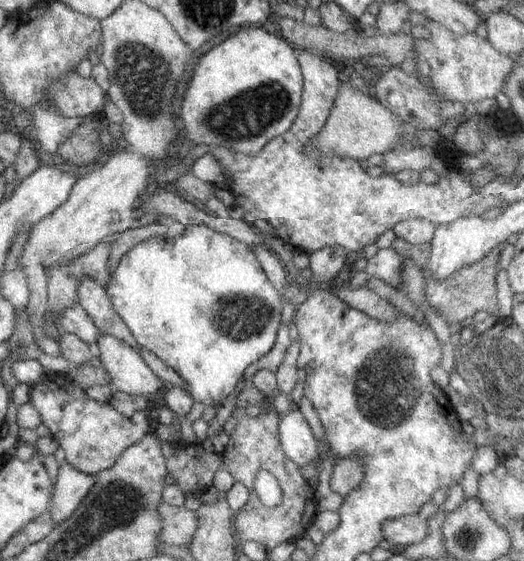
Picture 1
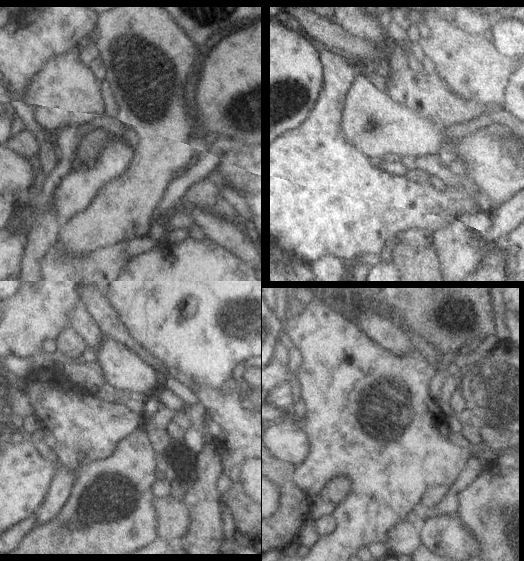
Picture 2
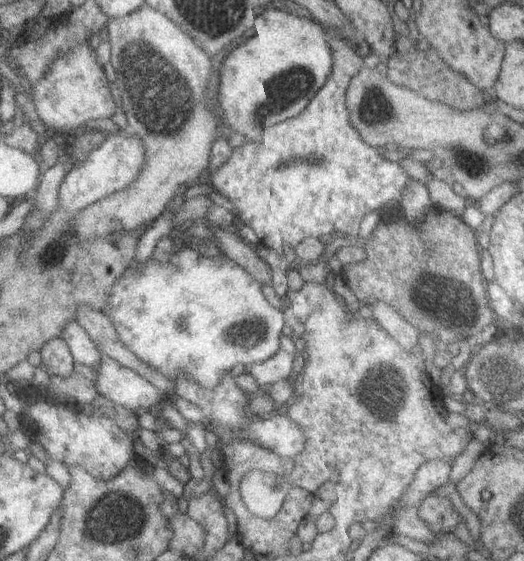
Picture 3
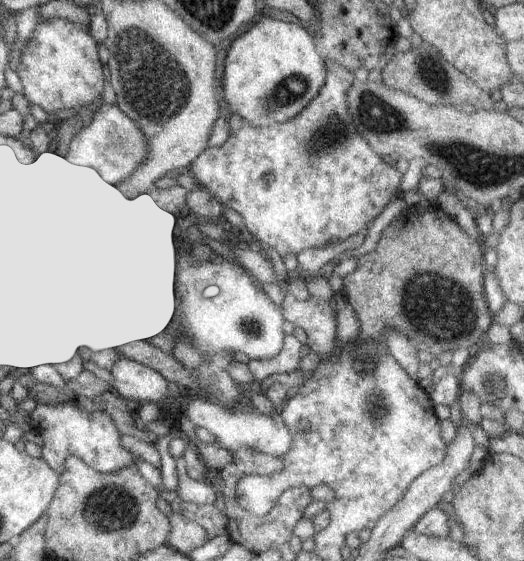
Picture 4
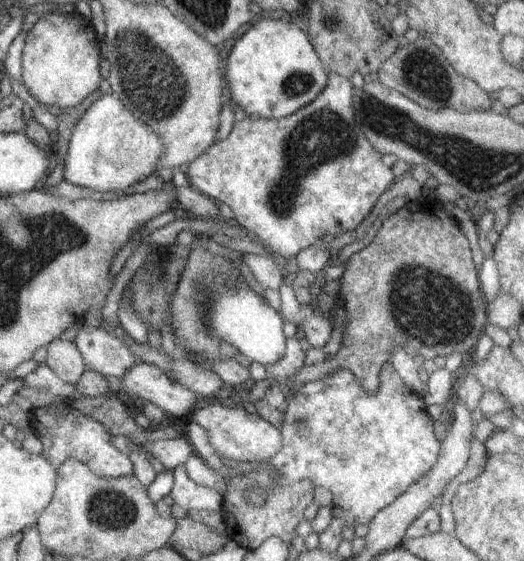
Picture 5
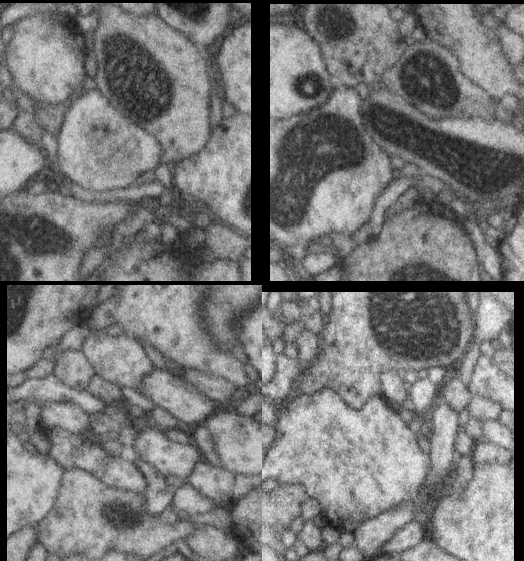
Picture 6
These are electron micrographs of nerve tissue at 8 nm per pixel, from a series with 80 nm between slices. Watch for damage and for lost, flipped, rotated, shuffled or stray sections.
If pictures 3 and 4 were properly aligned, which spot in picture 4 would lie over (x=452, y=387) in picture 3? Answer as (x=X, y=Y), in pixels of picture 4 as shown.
(x=449, y=395)

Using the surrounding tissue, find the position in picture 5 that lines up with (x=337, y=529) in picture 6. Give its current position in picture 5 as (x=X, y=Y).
(x=348, y=518)

